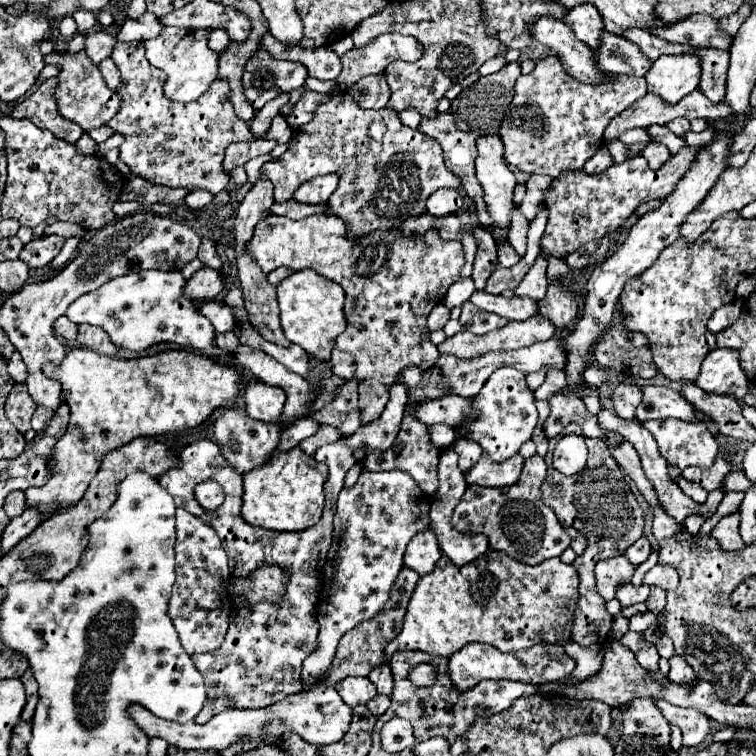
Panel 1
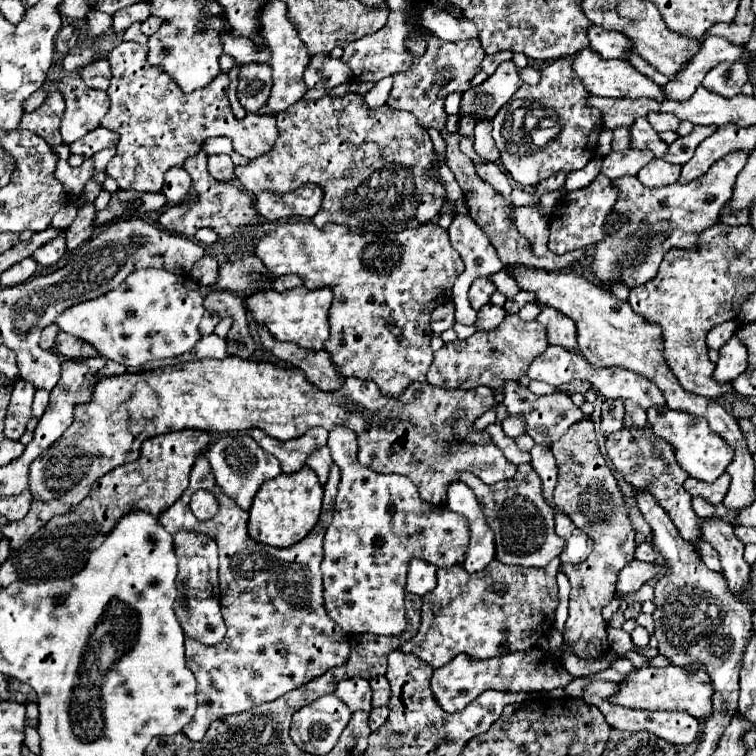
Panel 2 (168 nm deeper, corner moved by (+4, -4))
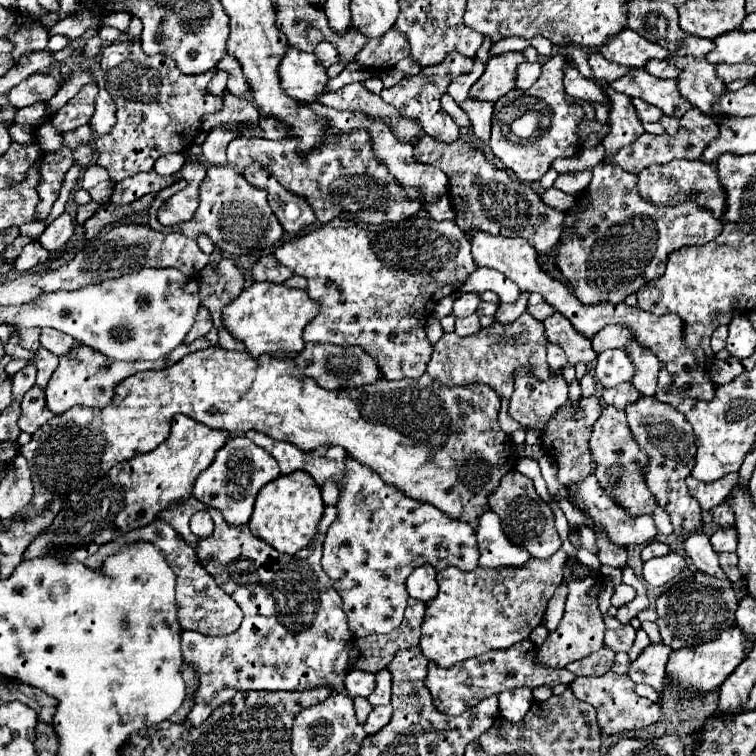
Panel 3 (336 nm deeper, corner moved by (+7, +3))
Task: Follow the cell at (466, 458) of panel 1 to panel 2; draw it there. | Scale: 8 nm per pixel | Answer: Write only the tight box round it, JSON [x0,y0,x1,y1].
[459,463,565,567]

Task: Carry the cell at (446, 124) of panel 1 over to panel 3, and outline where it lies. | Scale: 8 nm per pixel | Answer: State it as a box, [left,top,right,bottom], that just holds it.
[414,135,564,252]

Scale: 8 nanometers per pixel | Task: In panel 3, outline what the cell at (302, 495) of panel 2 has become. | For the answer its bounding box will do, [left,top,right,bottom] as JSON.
[248,472,324,554]

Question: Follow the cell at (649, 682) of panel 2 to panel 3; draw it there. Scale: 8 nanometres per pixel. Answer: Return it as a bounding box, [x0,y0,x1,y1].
[666,626,752,692]

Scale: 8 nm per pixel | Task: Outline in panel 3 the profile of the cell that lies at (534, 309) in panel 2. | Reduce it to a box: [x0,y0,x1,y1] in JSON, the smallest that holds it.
[528,294,556,322]

